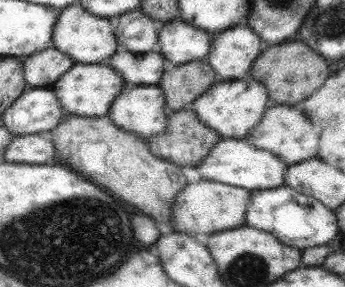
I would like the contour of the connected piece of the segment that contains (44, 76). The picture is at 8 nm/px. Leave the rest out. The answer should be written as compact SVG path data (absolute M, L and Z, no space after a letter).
M49 47L27 56L22 65L23 81L27 87L45 88L65 74L67 69L71 69L75 62L69 56Z

